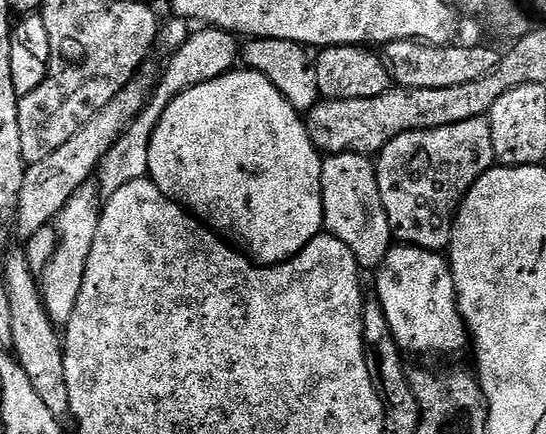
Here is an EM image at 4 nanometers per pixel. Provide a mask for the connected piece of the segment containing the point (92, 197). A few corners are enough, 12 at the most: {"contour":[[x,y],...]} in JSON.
{"contour":[[89,181],[57,216],[40,287],[59,328],[72,320],[104,198]]}

